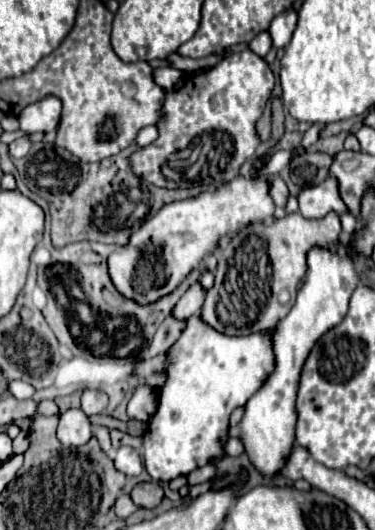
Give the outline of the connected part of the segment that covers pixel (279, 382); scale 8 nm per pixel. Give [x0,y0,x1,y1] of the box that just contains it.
[231,247,357,477]

